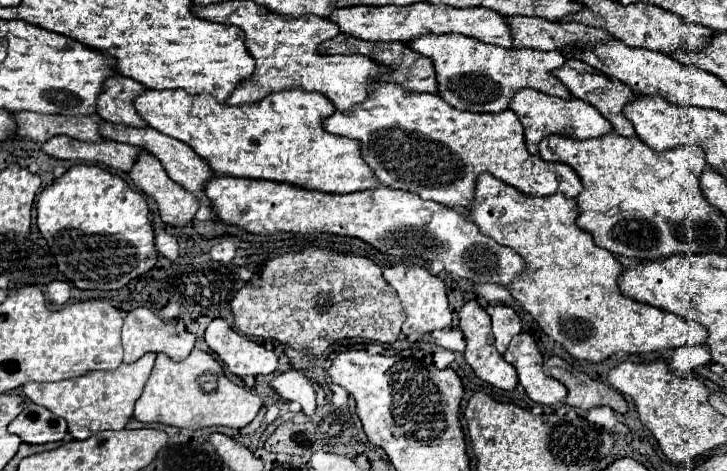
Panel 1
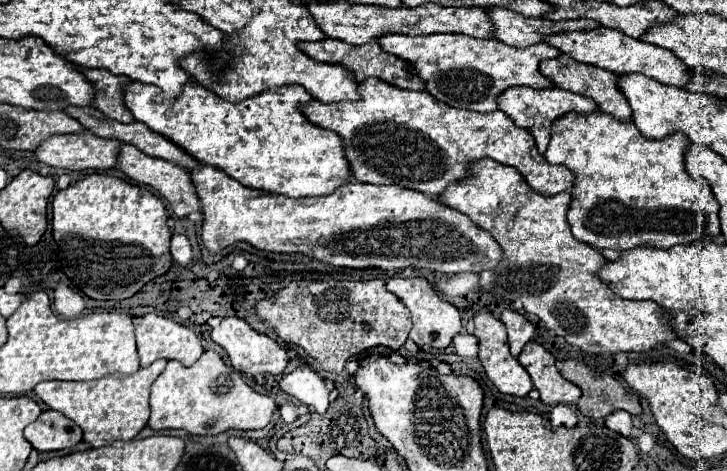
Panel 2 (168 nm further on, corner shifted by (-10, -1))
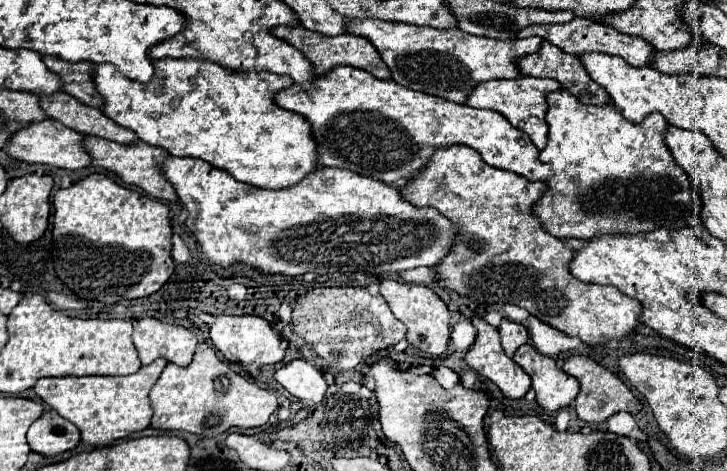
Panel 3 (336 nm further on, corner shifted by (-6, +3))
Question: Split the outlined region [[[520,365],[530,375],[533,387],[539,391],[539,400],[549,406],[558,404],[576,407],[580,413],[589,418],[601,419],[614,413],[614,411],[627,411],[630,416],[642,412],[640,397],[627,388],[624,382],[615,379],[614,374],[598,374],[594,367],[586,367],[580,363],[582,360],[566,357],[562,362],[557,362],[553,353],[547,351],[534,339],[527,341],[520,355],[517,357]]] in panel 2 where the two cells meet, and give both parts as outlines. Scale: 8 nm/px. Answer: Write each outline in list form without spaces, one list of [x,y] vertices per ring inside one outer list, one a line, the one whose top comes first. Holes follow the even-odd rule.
[[[533,339],[526,342],[517,359],[530,375],[542,403],[549,406],[563,404],[576,407],[581,397],[580,387],[562,377],[552,352]]]
[[[566,357],[562,362],[559,363],[559,373],[570,381],[580,387],[581,397],[578,399],[576,409],[580,413],[589,418],[601,419],[614,413],[614,411],[627,411],[630,416],[636,416],[642,412],[640,397],[627,388],[624,382],[615,379],[614,374],[605,375],[607,372],[598,374],[595,372],[594,367],[586,367],[580,363],[582,360],[573,357]]]

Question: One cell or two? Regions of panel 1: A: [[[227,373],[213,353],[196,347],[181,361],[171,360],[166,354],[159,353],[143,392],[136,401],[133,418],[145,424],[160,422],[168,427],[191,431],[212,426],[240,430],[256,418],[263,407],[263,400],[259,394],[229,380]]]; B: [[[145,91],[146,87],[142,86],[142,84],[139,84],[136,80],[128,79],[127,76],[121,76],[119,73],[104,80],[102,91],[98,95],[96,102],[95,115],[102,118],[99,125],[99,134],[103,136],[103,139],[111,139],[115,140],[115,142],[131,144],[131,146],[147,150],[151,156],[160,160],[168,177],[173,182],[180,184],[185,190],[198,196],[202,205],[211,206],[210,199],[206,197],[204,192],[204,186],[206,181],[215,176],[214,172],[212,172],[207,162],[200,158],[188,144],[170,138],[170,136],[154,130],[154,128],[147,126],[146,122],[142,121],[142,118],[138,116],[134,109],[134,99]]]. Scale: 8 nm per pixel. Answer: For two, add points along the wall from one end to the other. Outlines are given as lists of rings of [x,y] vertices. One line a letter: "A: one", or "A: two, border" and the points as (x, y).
A: one
B: two, border (102, 119), (136, 127), (146, 126)

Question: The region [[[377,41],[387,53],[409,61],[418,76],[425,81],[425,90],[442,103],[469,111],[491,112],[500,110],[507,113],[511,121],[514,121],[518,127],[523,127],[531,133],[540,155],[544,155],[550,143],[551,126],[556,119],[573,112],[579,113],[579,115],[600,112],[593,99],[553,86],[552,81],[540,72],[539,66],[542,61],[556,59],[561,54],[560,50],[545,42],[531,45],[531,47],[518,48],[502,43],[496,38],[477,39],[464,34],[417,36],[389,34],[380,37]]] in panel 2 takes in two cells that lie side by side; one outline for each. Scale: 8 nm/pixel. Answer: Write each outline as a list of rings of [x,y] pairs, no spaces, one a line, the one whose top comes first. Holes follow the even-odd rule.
[[[389,34],[377,41],[387,53],[409,61],[425,81],[425,90],[435,99],[457,109],[477,112],[498,110],[498,98],[511,87],[553,87],[552,81],[540,72],[539,66],[542,61],[556,59],[561,54],[560,50],[545,42],[518,48],[496,38],[477,39],[464,34]]]
[[[525,86],[511,87],[511,89],[501,93],[500,98],[498,98],[498,110],[507,113],[511,121],[514,121],[518,127],[523,127],[531,133],[540,155],[544,155],[550,143],[551,126],[556,119],[573,112],[579,113],[579,115],[600,112],[593,99],[579,95],[579,93],[566,91],[557,86],[548,87],[548,89],[534,89]]]

